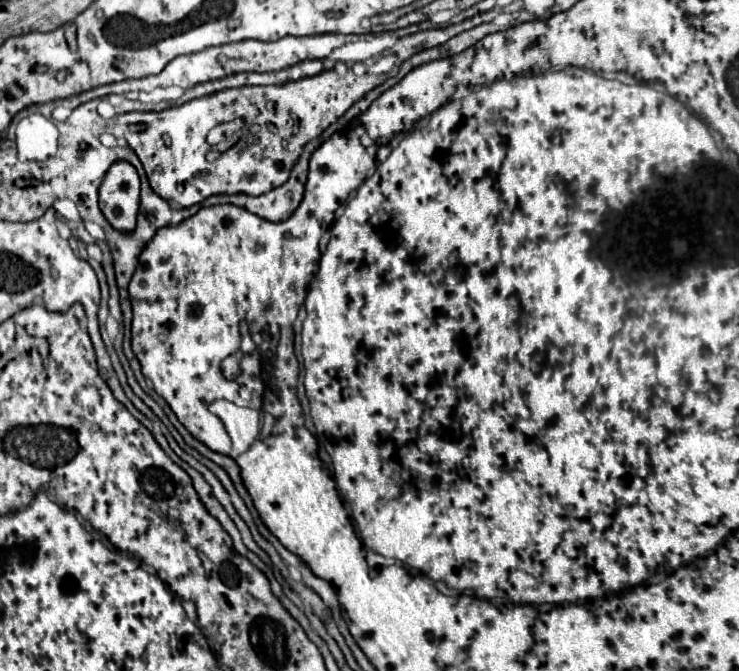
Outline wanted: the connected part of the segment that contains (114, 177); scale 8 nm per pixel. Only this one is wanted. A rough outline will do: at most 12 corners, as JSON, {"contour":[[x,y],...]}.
{"contour":[[115,161],[99,189],[99,207],[117,231],[133,231],[140,178]]}

